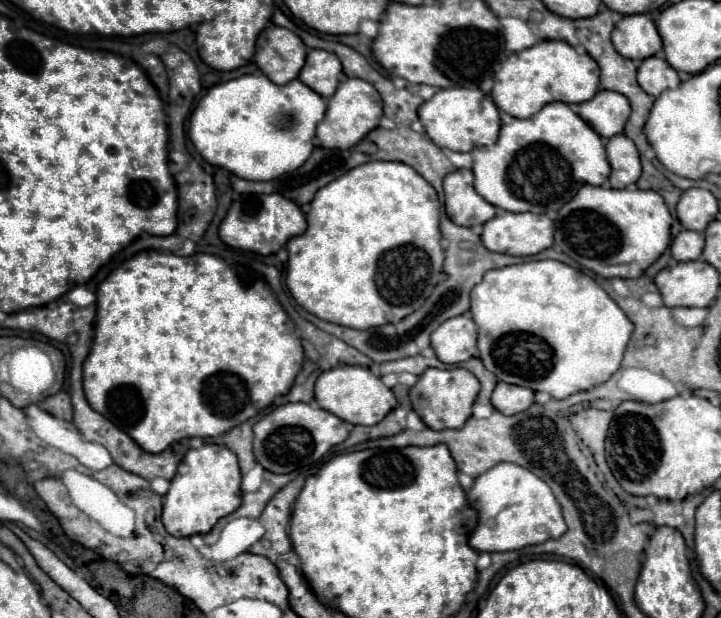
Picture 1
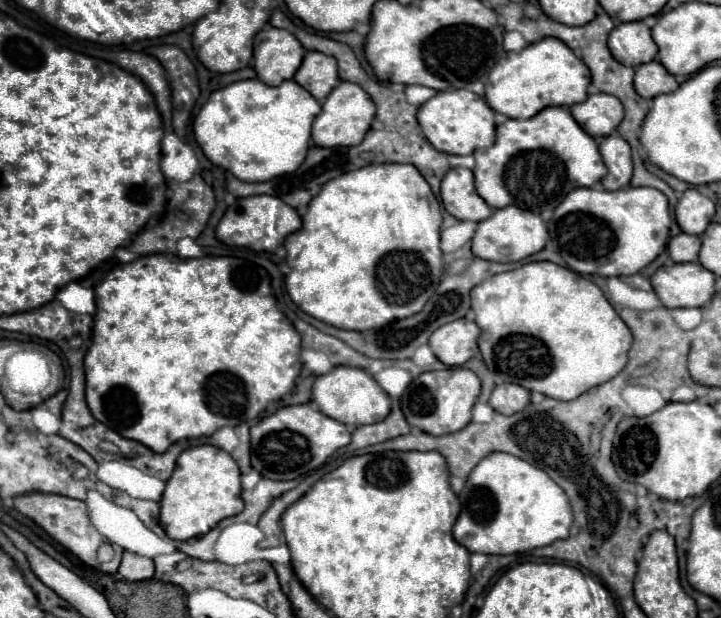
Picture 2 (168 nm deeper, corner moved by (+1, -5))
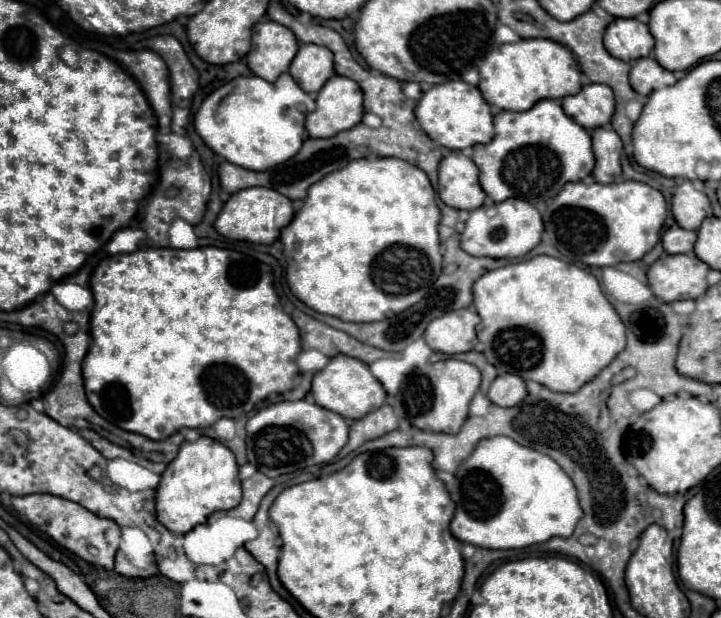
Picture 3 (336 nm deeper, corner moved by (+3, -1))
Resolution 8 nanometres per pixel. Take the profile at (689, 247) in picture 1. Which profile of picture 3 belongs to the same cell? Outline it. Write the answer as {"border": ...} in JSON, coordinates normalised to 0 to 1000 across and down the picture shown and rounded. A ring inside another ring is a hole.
{"border":[[[931,366],[920,375],[920,401],[928,411],[958,411],[961,395],[964,395],[967,375],[961,372],[947,372],[945,366]]]}

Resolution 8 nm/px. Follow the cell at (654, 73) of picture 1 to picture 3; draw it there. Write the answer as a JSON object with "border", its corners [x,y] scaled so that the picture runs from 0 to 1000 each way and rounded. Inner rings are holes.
{"border":[[[897,91],[897,94],[886,94],[878,100],[872,133],[883,152],[900,155],[911,142],[931,139],[936,133],[936,123],[920,107],[914,107],[906,91]]]}

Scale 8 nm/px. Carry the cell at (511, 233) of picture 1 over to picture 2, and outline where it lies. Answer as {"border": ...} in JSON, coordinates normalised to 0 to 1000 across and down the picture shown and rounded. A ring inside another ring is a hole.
{"border":[[[703,333],[695,340],[687,340],[687,346],[678,356],[670,356],[662,362],[662,375],[656,382],[656,411],[673,421],[684,424],[720,424],[736,411],[745,411],[756,401],[761,388],[761,375],[756,372],[756,359],[748,346],[739,346],[734,340]]]}

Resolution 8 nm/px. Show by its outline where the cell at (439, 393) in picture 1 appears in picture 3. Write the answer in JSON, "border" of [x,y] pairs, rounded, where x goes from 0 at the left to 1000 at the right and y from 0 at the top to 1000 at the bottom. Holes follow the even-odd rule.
{"border":[[[620,579],[603,589],[592,589],[587,595],[576,595],[564,608],[556,628],[567,686],[581,696],[634,702],[648,676],[650,650],[664,631],[664,621],[667,621],[667,602],[656,589],[634,579]]]}

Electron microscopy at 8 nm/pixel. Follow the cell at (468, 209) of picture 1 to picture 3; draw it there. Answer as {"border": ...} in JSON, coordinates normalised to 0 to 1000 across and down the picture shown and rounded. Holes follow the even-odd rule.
{"border":[[[631,243],[612,259],[612,265],[609,265],[609,320],[620,333],[637,337],[637,340],[659,340],[659,337],[670,333],[673,317],[675,314],[664,298],[664,272],[659,269],[659,262],[653,256],[648,256],[637,243]]]}

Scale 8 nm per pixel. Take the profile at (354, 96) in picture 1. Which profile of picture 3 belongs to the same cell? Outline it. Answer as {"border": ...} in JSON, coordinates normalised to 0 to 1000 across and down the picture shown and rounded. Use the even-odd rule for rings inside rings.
{"border":[[[462,123],[440,149],[437,178],[423,188],[431,223],[459,223],[490,207],[503,191],[503,149],[498,136],[479,123]]]}

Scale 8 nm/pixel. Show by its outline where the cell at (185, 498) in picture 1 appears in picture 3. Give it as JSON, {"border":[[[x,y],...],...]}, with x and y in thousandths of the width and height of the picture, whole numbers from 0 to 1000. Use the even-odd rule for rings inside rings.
{"border":[[[279,706],[270,715],[254,715],[245,738],[223,767],[218,786],[218,841],[243,864],[259,864],[301,825],[320,825],[334,812],[334,777],[329,773],[326,735],[304,712]]]}

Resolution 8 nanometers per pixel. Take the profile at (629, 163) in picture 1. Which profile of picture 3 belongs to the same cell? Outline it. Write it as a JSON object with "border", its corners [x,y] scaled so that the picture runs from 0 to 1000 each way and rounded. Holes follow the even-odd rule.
{"border":[[[834,204],[820,214],[822,227],[822,249],[825,249],[825,272],[822,288],[836,298],[847,298],[861,285],[861,223],[853,217],[850,207]]]}

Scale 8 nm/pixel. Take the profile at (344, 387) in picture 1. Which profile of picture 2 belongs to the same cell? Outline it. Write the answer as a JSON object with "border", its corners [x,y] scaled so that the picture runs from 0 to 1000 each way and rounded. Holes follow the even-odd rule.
{"border":[[[465,592],[456,605],[440,608],[434,621],[434,650],[448,670],[481,689],[528,683],[528,676],[534,676],[542,663],[542,644],[534,638],[534,631],[528,631],[520,612],[506,599],[487,592]]]}

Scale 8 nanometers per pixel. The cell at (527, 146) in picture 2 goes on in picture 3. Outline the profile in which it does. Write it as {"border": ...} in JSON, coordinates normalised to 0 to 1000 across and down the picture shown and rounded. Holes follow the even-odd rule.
{"border":[[[753,162],[728,181],[698,178],[687,191],[687,220],[678,233],[656,239],[664,291],[684,327],[725,320],[736,330],[761,327],[786,294],[809,291],[825,269],[820,223],[809,204],[781,184],[773,162]]]}

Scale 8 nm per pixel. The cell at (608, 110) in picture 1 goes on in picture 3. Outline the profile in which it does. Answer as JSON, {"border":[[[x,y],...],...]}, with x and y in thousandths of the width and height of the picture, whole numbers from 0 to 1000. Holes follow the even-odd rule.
{"border":[[[814,136],[803,152],[781,159],[778,172],[789,191],[817,210],[845,201],[853,181],[853,159],[842,136]]]}

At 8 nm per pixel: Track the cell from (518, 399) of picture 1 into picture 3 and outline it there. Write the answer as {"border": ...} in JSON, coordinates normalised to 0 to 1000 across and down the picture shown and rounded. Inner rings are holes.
{"border":[[[695,605],[684,615],[675,641],[684,654],[706,660],[717,657],[731,641],[731,628],[725,612],[720,612],[717,605]]]}

